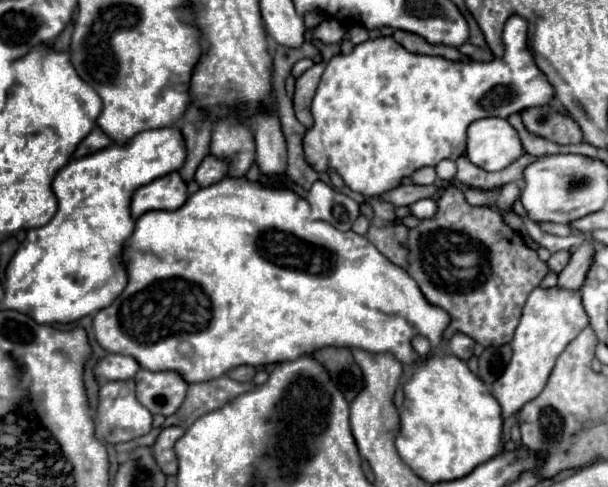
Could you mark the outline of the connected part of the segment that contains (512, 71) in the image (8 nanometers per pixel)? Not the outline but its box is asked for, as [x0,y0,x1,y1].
[304,18,552,198]

